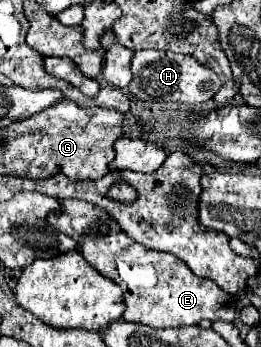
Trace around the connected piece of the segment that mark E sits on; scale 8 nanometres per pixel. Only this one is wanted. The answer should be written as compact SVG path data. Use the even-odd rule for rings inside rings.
M64 200L60 212L52 212L48 222L56 226L60 232L68 234L78 242L80 252L92 264L92 268L100 270L102 276L110 278L122 288L124 296L124 314L126 322L140 322L152 328L170 328L170 326L190 326L200 320L226 320L234 322L236 300L210 278L200 278L192 274L192 270L178 256L168 252L156 252L144 248L142 244L132 242L120 226L108 216L104 210L92 206L82 200Z

